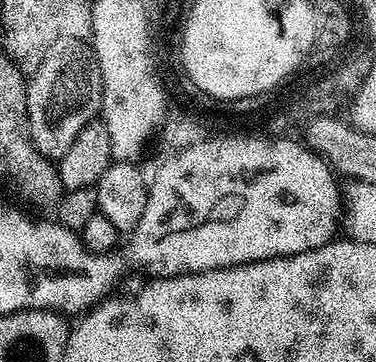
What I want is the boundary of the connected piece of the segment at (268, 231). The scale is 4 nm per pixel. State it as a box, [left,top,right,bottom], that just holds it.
[125,137,343,279]

